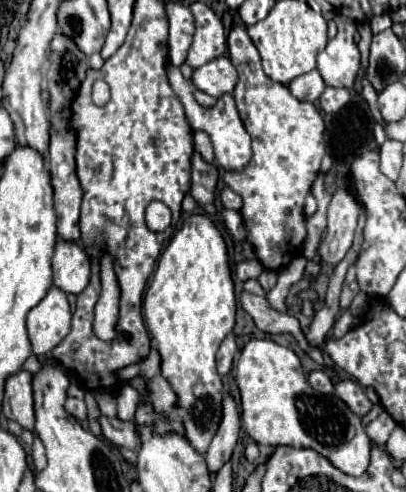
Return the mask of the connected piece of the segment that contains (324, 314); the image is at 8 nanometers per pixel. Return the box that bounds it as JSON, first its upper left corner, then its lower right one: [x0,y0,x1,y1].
[307,228,361,346]

